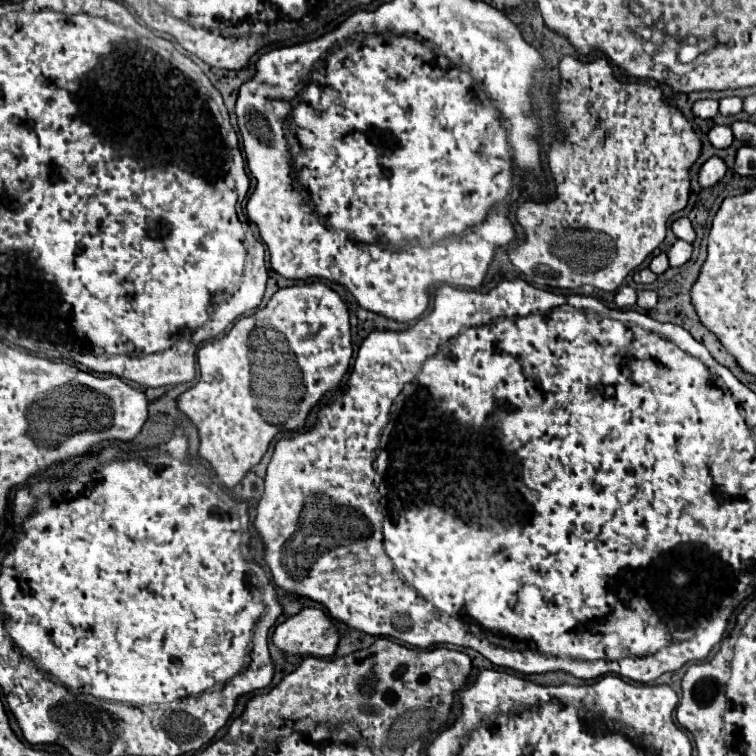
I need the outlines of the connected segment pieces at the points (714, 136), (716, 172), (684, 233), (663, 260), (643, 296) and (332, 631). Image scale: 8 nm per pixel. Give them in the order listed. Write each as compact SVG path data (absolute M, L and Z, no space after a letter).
M714 126L710 132L708 132L708 140L714 148L728 148L732 144L732 130L730 126Z
M712 156L708 158L700 170L698 170L698 184L702 188L708 188L708 186L714 186L726 172L726 164L718 158L718 156Z
M684 216L684 218L678 218L678 220L672 222L672 232L676 234L676 238L694 242L694 230L692 230L692 224L690 224L690 220L688 220L686 216Z
M660 252L658 256L654 256L652 262L650 262L650 270L652 270L654 274L662 274L662 272L666 272L668 268L670 268L670 264L668 264L668 256L666 256L664 252Z
M640 290L638 292L638 306L640 308L644 308L644 310L652 310L654 306L656 306L656 302L658 302L658 296L656 296L656 292L654 290Z
M304 608L276 626L272 642L288 654L328 658L336 650L338 632L320 608Z

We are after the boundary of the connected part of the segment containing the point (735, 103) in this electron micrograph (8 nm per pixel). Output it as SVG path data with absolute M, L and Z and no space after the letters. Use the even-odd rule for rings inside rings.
M722 98L720 100L720 114L722 116L730 116L730 114L738 114L742 110L742 100L740 98Z

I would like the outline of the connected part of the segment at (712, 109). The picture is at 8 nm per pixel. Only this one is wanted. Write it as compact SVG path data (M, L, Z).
M698 100L698 102L694 102L692 112L698 118L714 118L718 114L718 102L716 100Z

